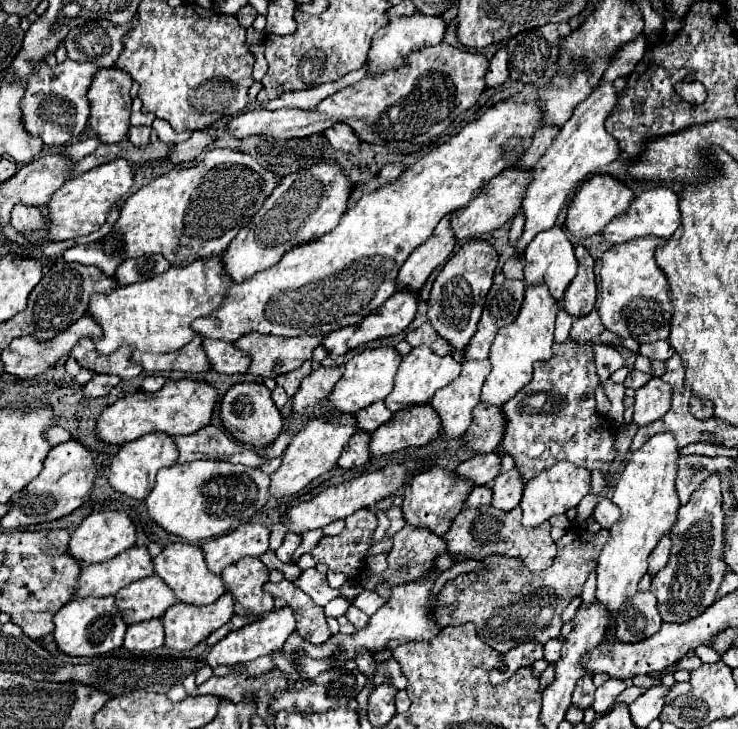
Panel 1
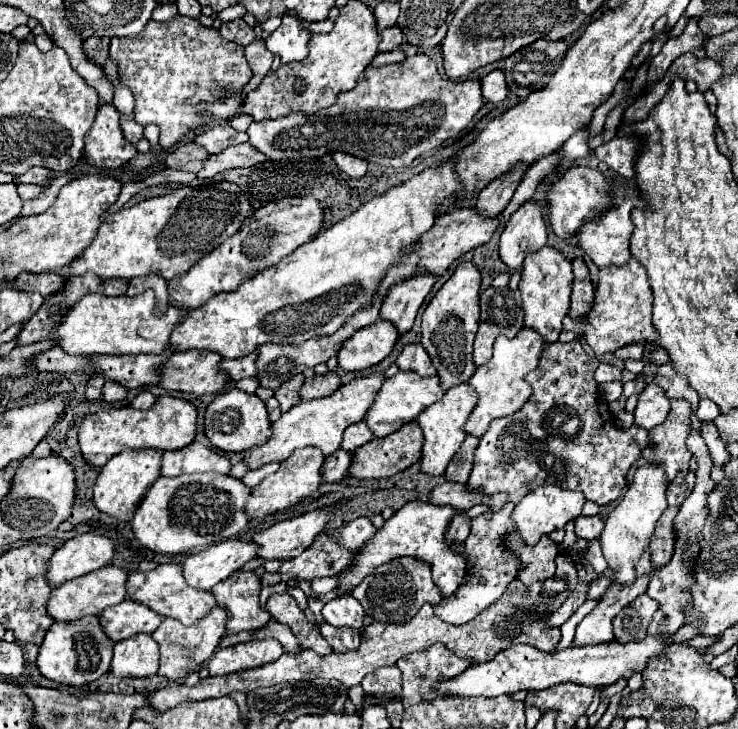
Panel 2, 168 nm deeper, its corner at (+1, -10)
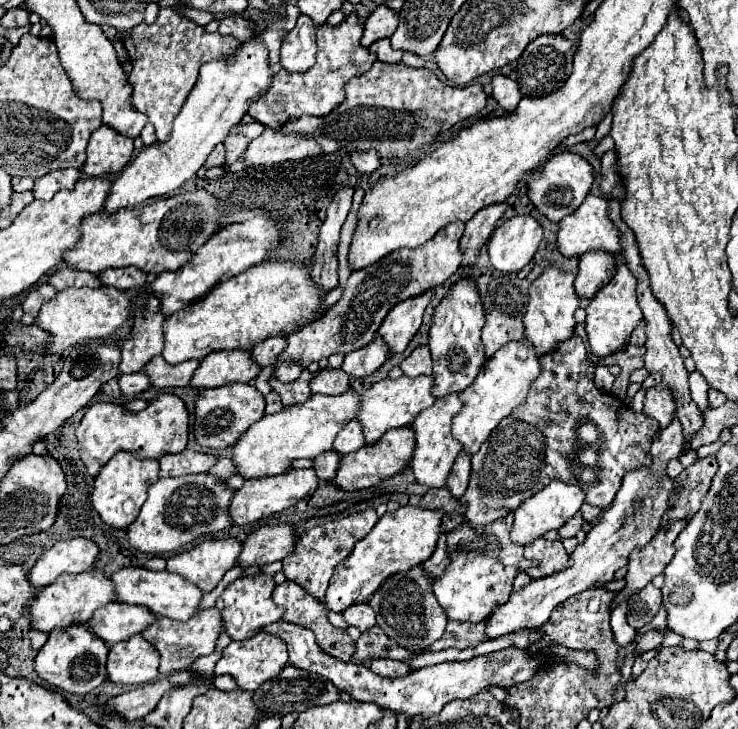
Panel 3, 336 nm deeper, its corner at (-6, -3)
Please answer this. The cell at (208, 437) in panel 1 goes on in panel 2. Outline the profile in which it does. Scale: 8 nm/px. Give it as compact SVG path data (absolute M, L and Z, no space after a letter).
M192 442L180 450L168 450L162 454L162 476L180 476L196 472L220 472L230 474L230 460L224 452L204 446L202 442Z

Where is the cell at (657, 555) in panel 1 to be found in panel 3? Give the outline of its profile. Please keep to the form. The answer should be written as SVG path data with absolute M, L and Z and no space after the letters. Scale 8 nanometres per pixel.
M709 455L705 459L697 459L691 467L683 469L683 473L677 477L677 487L681 487L681 493L677 501L673 503L673 509L663 517L661 523L669 523L673 519L689 519L693 513L697 513L701 505L701 497L709 491L709 485L717 473L717 461L715 455Z

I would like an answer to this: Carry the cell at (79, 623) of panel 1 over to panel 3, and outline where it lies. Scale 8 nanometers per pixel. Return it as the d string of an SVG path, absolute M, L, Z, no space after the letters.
M89 625L55 629L35 657L35 673L55 689L61 689L73 695L87 695L107 679L105 677L107 653L109 653L109 647L97 641L93 633L89 633Z

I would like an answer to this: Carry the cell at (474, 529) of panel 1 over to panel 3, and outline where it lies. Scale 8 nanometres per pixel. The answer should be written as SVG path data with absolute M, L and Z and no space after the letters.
M541 537L541 539L533 541L531 545L525 547L525 557L539 563L537 569L529 569L527 571L527 575L533 577L533 579L565 571L571 565L571 559L565 553L563 543L559 539L557 541L545 541Z

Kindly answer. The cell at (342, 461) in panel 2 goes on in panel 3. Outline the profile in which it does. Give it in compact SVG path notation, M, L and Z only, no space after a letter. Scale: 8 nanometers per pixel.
M333 451L321 453L321 455L315 459L315 465L313 465L317 477L319 477L321 481L329 481L329 479L333 479L335 473L337 473L339 459L341 459L341 457L337 457L337 453L333 453Z

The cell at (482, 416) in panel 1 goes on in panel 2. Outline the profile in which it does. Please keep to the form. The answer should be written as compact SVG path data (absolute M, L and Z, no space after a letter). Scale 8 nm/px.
M468 434L466 436L466 440L464 440L464 444L460 446L460 450L454 454L454 458L450 460L450 464L448 464L448 468L446 468L446 480L450 480L450 482L468 482L468 476L470 476L470 472L472 472L472 464L474 464L474 452L476 452L476 448L478 448L478 444L480 444L480 438L478 436L472 436L472 434Z

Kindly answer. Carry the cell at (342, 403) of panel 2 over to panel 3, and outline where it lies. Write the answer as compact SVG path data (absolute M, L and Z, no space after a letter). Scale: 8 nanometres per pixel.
M349 389L343 395L311 395L305 403L283 407L279 413L265 415L233 445L233 465L243 479L261 479L287 473L295 459L315 459L323 451L331 451L333 437L357 415L357 393Z

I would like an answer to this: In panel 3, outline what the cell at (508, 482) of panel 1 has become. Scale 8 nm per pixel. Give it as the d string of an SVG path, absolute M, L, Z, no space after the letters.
M513 513L477 529L469 529L469 525L461 523L447 535L449 565L445 573L433 583L435 599L443 607L447 619L469 623L485 621L495 611L495 607L509 601L515 575L537 565L537 561L525 559L521 545L513 545L509 539L511 527Z

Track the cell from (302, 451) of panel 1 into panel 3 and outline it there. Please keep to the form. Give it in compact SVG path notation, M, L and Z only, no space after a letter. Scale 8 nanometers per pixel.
M291 469L289 473L283 473L281 477L265 477L265 481L245 481L241 489L237 489L231 497L229 503L229 517L233 525L247 525L259 519L265 519L277 511L283 511L287 507L291 507L293 503L297 503L299 499L305 499L309 495L315 493L315 489L319 487L317 483L317 475L313 473L313 469Z

